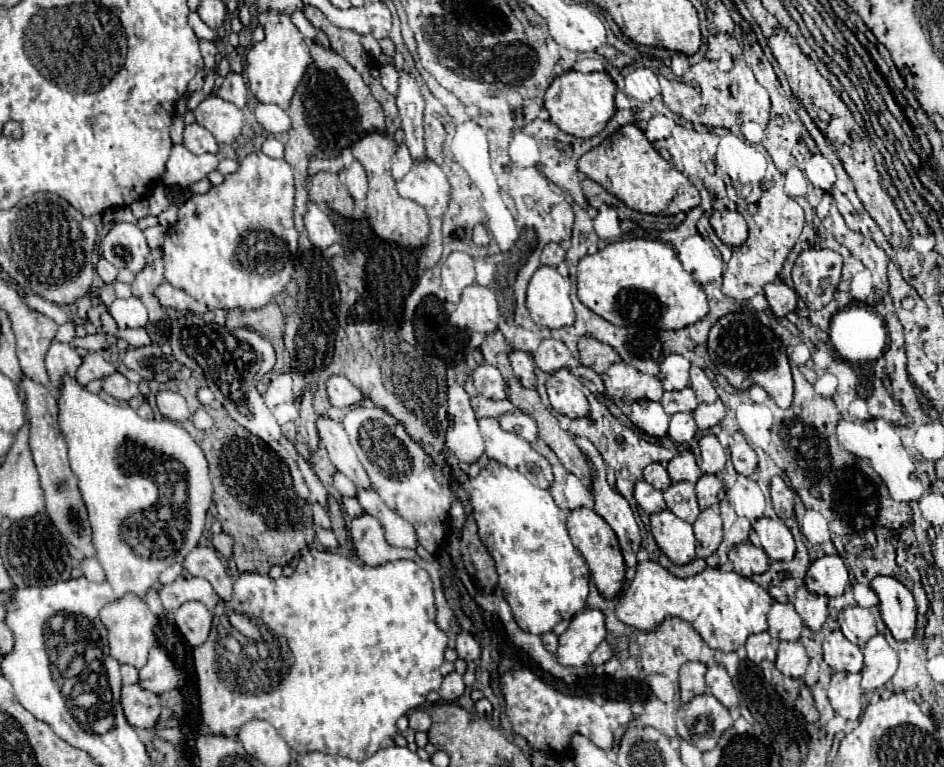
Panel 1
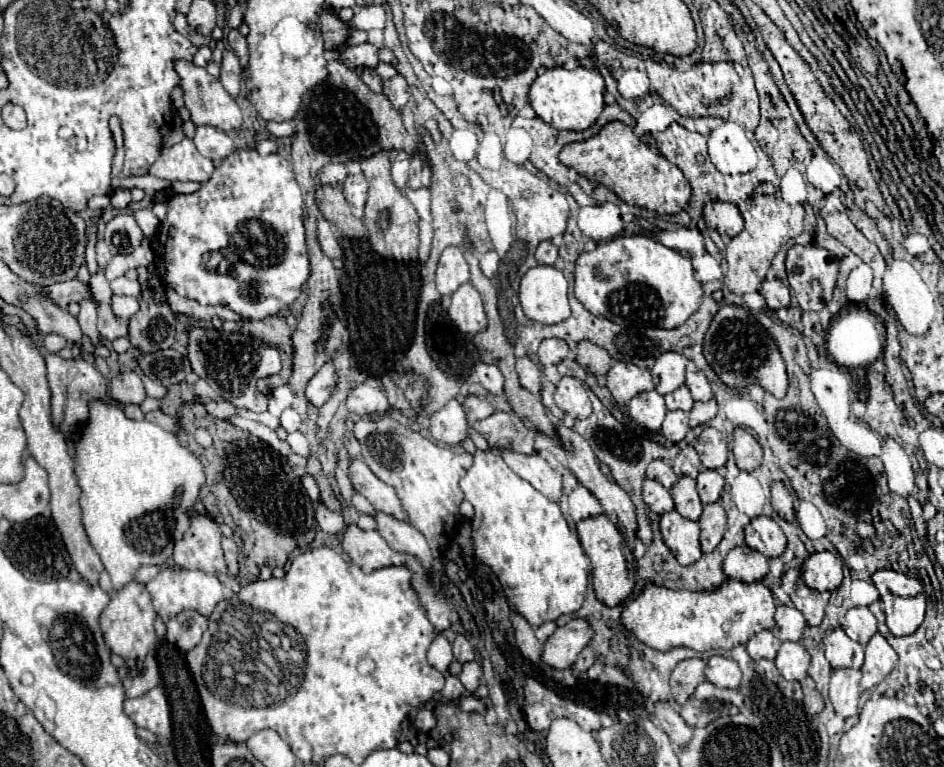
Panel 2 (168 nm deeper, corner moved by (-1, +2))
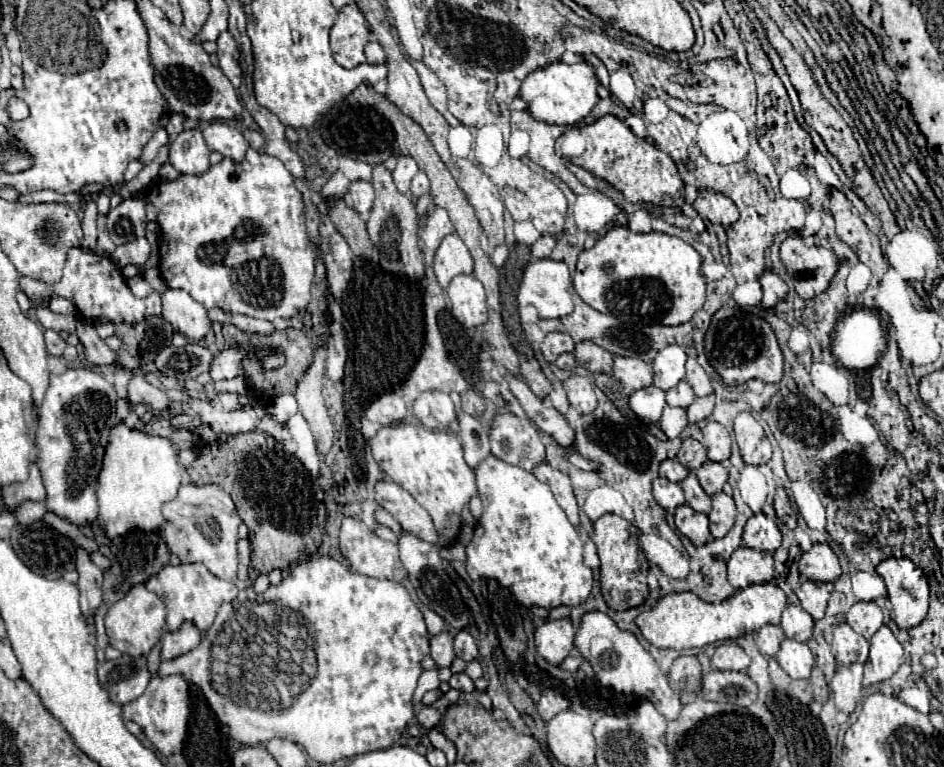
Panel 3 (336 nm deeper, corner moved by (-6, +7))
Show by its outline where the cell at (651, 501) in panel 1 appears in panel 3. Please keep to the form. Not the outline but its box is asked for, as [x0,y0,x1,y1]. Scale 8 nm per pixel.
[653,477,685,511]

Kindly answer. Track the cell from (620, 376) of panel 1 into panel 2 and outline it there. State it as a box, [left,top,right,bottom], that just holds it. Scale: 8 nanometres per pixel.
[606,362,654,406]

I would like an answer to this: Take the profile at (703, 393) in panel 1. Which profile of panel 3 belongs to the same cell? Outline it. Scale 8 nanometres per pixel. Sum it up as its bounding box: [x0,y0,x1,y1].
[685,357,713,395]

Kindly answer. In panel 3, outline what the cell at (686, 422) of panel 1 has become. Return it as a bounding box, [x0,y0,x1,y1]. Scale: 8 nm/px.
[661,407,687,439]

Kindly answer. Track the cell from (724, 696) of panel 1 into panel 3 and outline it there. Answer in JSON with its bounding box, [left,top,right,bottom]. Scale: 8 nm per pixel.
[711,643,749,671]

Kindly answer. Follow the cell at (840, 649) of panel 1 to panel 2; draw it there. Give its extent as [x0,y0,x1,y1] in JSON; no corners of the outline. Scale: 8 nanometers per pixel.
[826,628,864,668]

